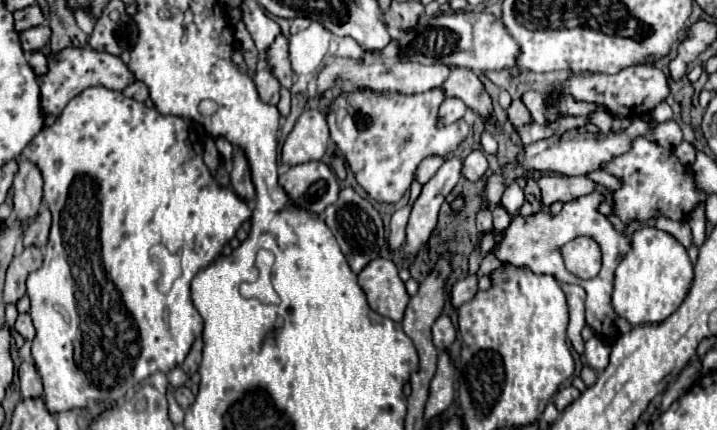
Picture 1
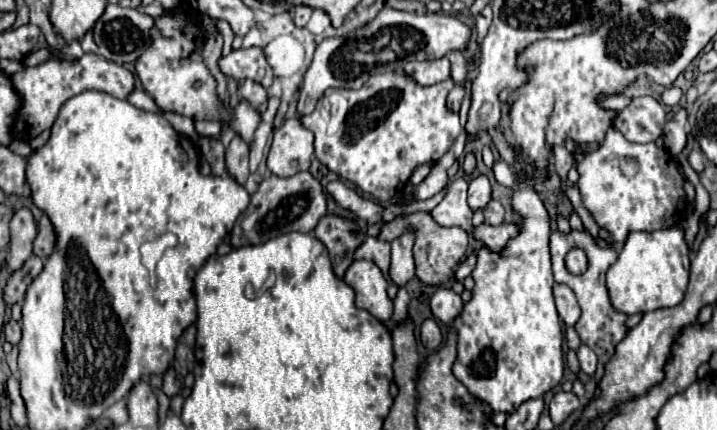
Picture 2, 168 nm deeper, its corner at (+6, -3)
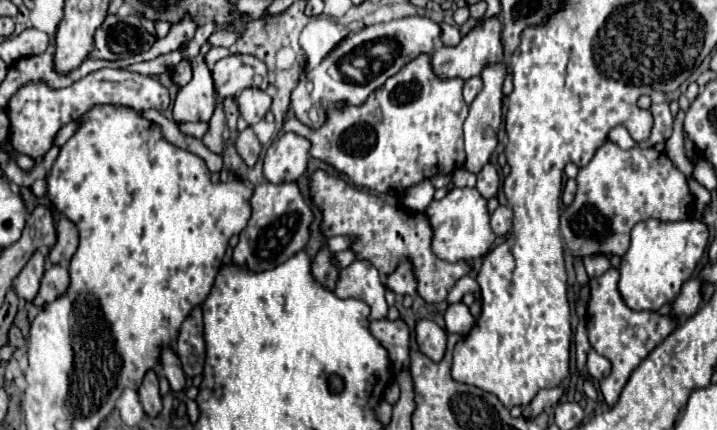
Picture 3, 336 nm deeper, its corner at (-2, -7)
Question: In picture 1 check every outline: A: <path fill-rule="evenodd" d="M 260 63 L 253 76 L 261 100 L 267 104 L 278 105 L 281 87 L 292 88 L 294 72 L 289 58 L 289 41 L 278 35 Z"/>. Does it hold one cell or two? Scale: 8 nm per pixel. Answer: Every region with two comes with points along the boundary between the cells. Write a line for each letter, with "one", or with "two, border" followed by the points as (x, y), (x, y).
A: two, border (265, 62), (273, 74), (281, 86)

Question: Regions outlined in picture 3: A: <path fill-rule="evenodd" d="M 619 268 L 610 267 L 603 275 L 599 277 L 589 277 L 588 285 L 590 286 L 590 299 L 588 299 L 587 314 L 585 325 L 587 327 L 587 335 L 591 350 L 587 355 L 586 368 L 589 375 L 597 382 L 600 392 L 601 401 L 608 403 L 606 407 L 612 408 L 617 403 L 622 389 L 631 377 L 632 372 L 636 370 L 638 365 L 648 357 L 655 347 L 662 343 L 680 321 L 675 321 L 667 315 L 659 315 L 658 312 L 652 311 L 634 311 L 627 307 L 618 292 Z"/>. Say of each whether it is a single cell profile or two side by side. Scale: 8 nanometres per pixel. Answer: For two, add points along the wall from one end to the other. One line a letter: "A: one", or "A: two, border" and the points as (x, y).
A: two, border (591, 348), (599, 352), (611, 364), (609, 373), (597, 382)

